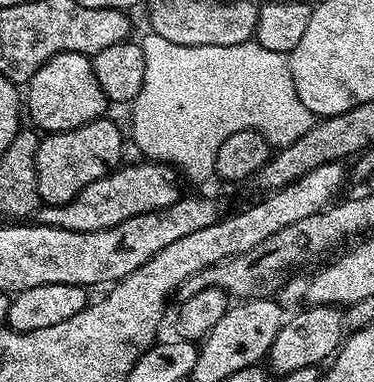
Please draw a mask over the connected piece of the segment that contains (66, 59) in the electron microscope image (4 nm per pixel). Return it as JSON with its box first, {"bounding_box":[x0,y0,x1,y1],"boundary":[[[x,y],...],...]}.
{"bounding_box":[24,52,108,134],"boundary":[[[61,52],[48,58],[25,85],[24,108],[30,111],[30,120],[35,124],[31,125],[46,134],[76,130],[88,122],[103,119],[108,101],[96,79],[93,59],[79,52]]]}

